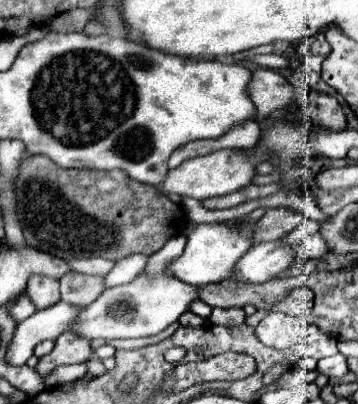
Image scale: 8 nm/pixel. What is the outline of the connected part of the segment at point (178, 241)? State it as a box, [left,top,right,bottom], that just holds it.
[72,235,198,340]

